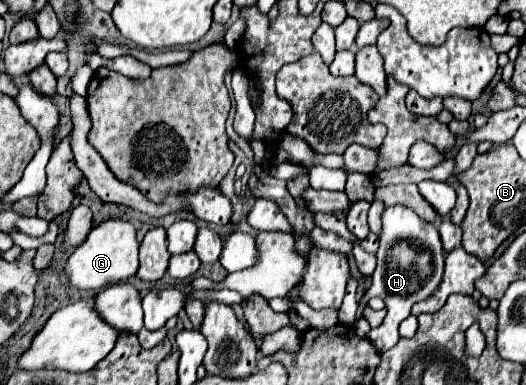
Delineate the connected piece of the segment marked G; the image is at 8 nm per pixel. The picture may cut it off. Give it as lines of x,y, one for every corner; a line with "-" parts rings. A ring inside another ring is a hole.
109,219
93,227
87,239
71,253
71,257
67,259
65,275
69,279
69,285
77,289
99,291
107,285
127,281
137,273
137,267
139,267
139,241
135,227
129,221

